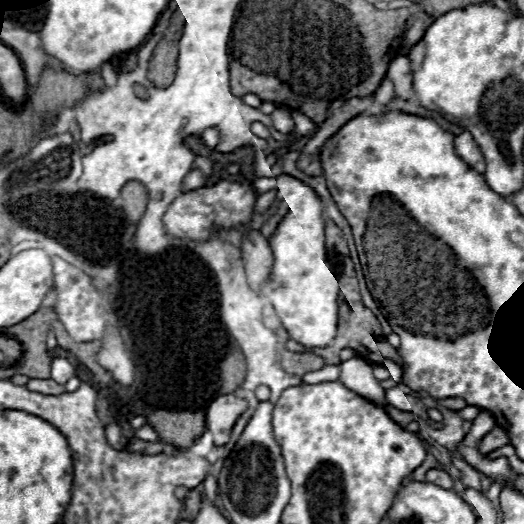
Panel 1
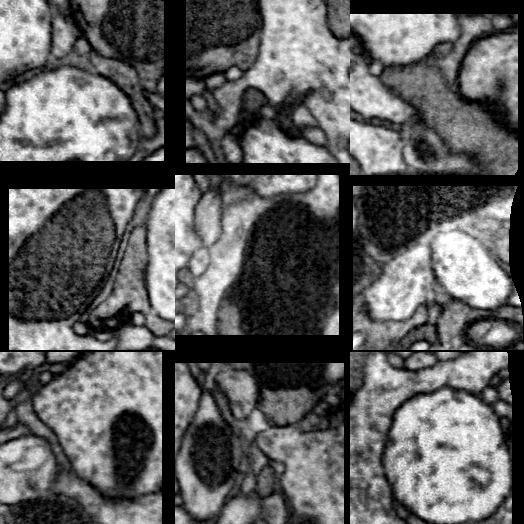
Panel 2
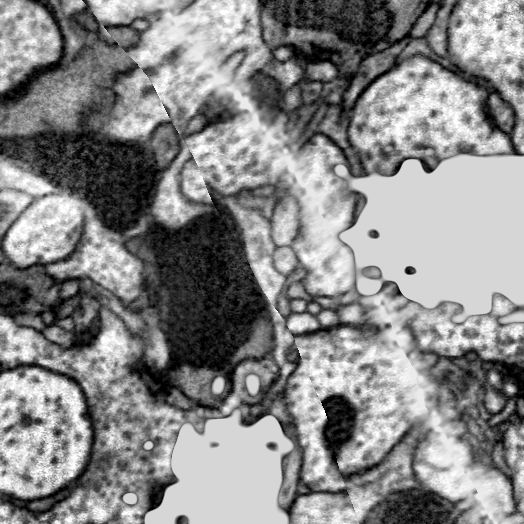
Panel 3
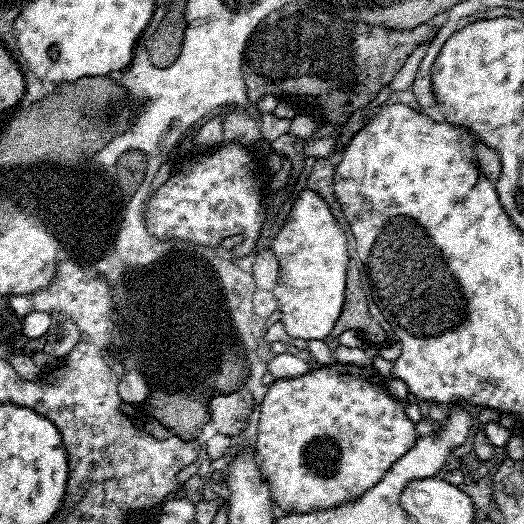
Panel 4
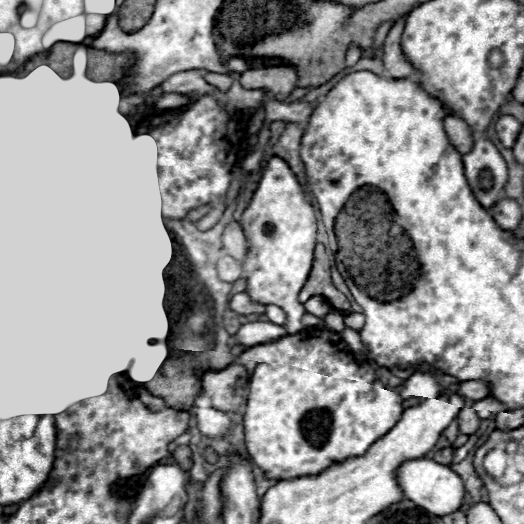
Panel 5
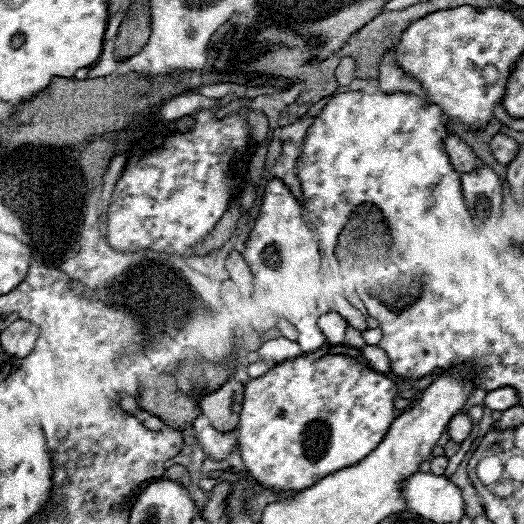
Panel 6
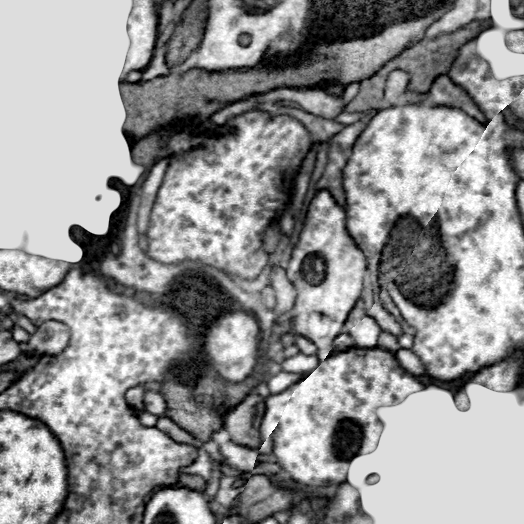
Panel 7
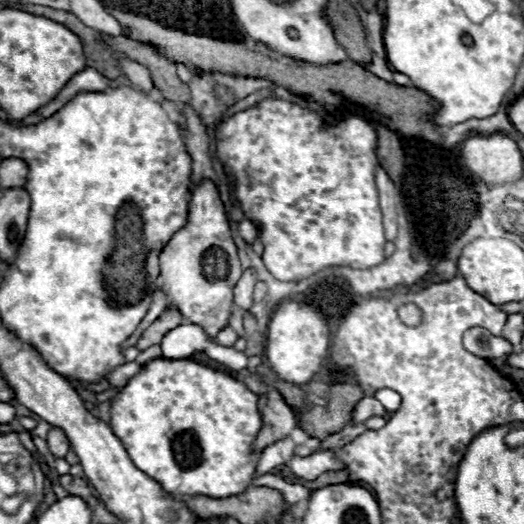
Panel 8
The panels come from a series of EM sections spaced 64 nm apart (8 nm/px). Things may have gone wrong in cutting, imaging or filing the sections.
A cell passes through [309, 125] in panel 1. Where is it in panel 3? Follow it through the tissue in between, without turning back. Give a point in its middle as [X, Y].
[320, 72]

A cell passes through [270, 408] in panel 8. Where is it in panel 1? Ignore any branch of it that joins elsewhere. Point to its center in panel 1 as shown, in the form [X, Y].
[224, 412]

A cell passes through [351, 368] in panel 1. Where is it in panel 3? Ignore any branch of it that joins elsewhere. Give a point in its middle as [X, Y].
[352, 315]

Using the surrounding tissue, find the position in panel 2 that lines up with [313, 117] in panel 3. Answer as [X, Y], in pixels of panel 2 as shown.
[195, 131]

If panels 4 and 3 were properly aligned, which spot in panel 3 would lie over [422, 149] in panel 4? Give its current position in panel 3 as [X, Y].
[439, 97]

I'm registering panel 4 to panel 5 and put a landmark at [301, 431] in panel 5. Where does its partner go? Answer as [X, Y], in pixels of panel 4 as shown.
[313, 457]

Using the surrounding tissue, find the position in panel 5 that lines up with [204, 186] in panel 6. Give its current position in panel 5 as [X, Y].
[208, 159]

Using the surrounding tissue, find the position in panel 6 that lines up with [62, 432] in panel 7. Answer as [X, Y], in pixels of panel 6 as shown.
[44, 422]

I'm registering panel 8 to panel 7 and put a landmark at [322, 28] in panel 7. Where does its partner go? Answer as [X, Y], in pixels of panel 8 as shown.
[218, 23]

